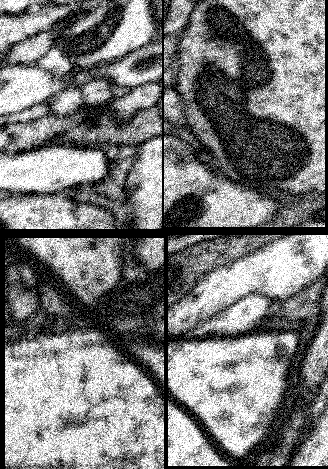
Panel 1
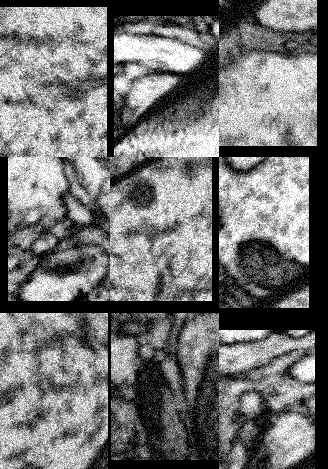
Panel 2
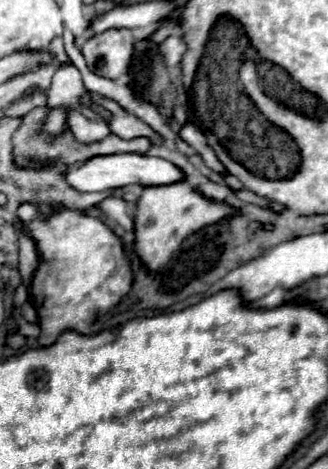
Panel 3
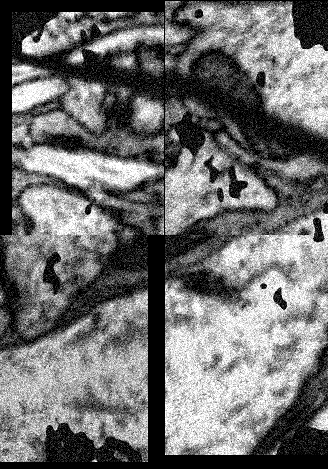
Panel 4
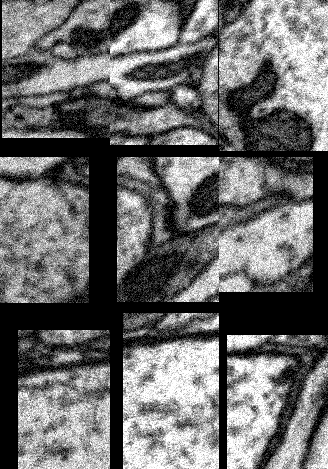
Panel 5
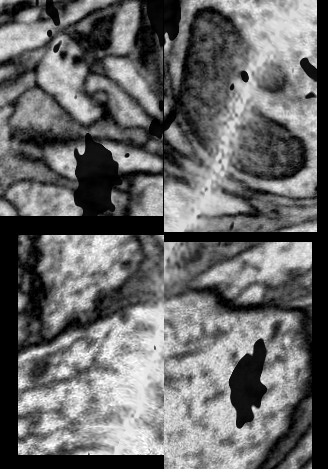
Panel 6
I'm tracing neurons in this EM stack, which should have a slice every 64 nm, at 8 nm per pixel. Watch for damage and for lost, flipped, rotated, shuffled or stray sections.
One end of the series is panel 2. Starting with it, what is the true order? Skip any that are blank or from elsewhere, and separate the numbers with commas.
2, 3, 6, 4, 1, 5

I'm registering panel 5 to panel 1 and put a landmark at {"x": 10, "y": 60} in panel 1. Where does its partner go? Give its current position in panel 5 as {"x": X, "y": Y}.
{"x": 26, "y": 51}

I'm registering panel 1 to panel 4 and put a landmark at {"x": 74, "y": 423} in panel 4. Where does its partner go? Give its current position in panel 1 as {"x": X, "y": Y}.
{"x": 89, "y": 435}

